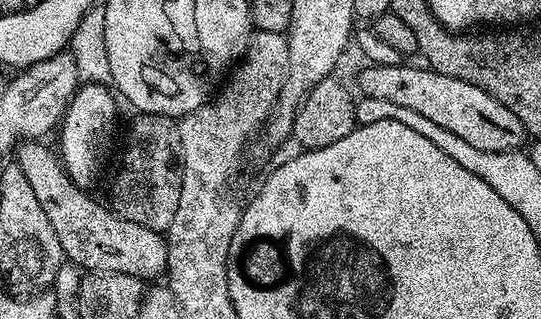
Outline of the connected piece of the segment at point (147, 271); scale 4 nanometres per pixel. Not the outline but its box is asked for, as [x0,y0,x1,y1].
[16,140,167,282]

